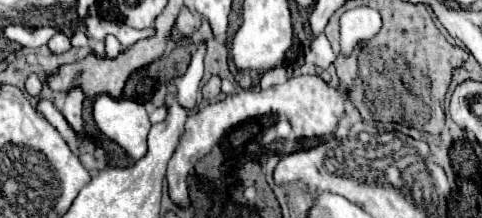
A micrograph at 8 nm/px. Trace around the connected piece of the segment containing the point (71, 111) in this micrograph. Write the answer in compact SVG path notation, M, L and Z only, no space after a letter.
M71 86L71 90L65 92L63 96L63 116L67 118L67 122L73 126L75 132L83 132L83 120L81 120L81 102L83 102L83 90L79 90L79 86Z

